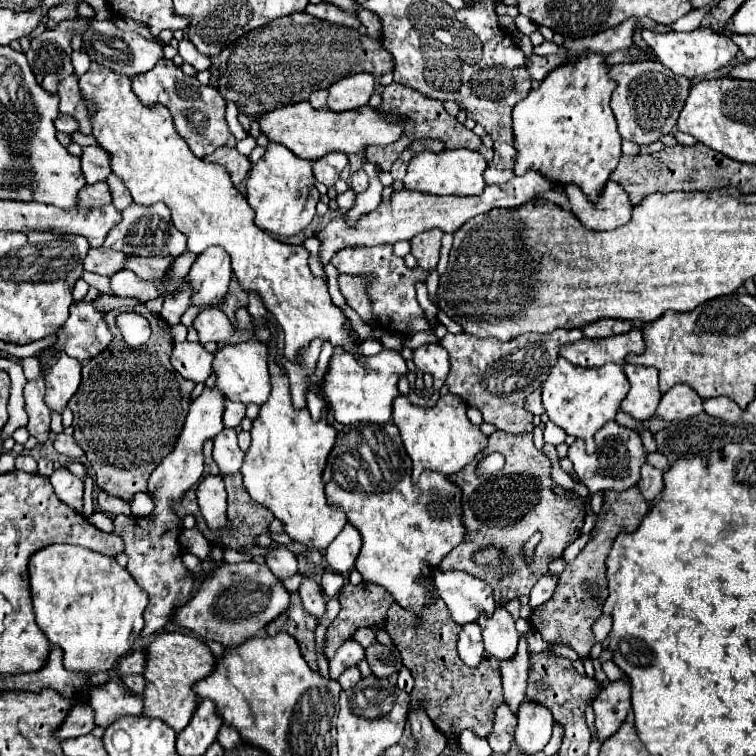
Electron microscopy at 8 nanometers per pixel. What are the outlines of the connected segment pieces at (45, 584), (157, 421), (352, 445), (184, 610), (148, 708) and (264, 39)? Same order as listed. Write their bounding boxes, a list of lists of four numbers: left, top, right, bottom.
[[31,544,147,676],[69,306,195,502],[323,422,467,616],[171,562,289,648],[143,632,215,732],[209,12,393,120]]

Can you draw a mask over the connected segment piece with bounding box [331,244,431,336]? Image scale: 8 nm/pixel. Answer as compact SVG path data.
M385 244L385 246L371 246L371 248L361 248L361 246L345 248L343 252L335 254L331 264L339 272L345 272L345 274L355 274L355 276L373 274L373 282L369 284L367 294L373 300L375 320L381 324L383 330L391 330L393 334L401 334L401 336L413 336L417 332L431 328L415 298L415 282L417 280L425 282L427 272L421 270L421 274L419 274L417 270L409 270L405 266L405 260L397 258L393 254L393 246Z

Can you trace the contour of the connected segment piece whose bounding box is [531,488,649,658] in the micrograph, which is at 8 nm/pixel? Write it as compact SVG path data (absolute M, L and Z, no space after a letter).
M629 488L625 492L604 492L604 505L597 517L597 524L591 532L591 540L587 546L579 552L579 556L567 564L559 578L557 592L553 598L531 614L531 626L543 636L547 642L565 642L573 650L579 652L579 656L587 658L591 652L591 646L597 642L593 636L593 624L599 618L603 610L603 602L607 598L607 578L605 578L605 560L611 552L613 540L619 532L631 534L639 528L641 520L649 512L649 504L643 500L639 488Z

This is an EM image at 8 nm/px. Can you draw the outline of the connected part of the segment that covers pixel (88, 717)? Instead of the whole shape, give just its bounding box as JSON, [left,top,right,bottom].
[59,704,95,738]

